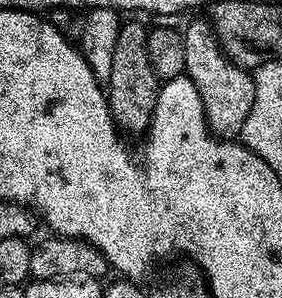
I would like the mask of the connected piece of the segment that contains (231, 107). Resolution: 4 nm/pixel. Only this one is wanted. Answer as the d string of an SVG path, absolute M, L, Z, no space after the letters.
M195 20L184 27L185 40L185 70L184 75L193 81L201 96L205 108L207 126L217 138L235 140L240 137L245 128L245 120L249 118L256 100L255 79L252 73L228 60L227 54L220 48L215 31L206 20Z

